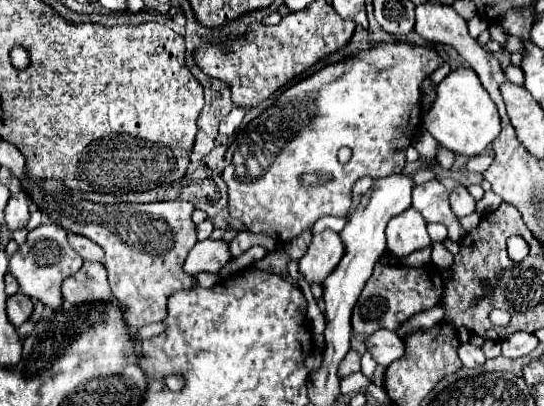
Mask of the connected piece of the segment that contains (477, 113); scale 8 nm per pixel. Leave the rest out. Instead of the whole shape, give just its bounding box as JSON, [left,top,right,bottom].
[425,66,499,158]

